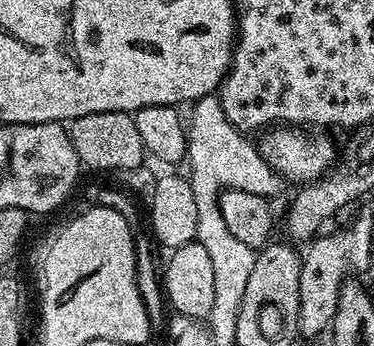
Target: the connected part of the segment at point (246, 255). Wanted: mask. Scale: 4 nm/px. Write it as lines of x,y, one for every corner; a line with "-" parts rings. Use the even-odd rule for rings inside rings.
217,93
204,96
198,102
193,103
191,114
188,114
188,125
186,127
186,158
190,162
190,187
192,196
196,196
196,232
198,237
196,241
204,244
208,256
212,256
212,277
216,279
216,297
212,299
215,308
221,306
231,306
237,308
244,299
244,290
247,287
248,276
251,275
256,250
242,244
236,240
228,227
224,224
224,218
221,216
220,204
218,203
219,195
223,190
239,189
241,192
258,193
260,196
269,199
272,194
278,194
284,187
284,179
272,169
267,162
262,159
262,153
258,150
257,145
252,141
249,142
247,135
243,131
237,130
224,116
224,108
220,104

